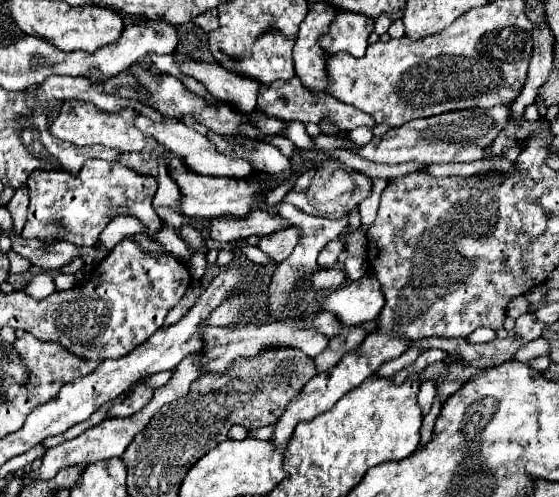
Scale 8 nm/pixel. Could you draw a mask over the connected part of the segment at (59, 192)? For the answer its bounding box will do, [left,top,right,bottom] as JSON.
[24,159,162,247]

